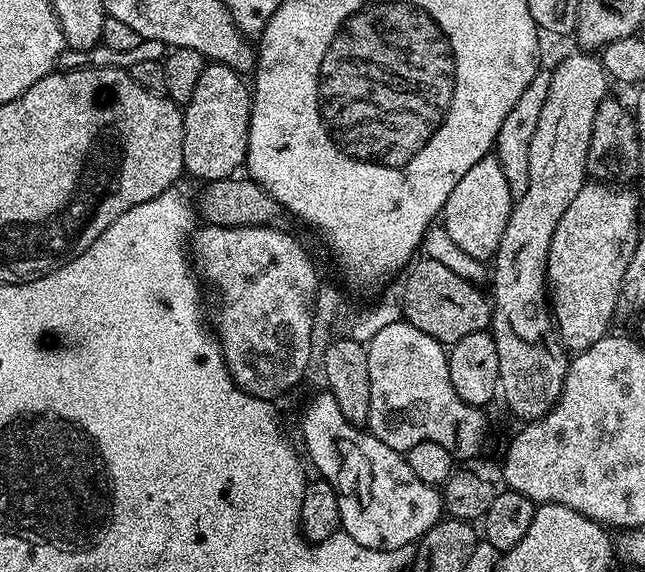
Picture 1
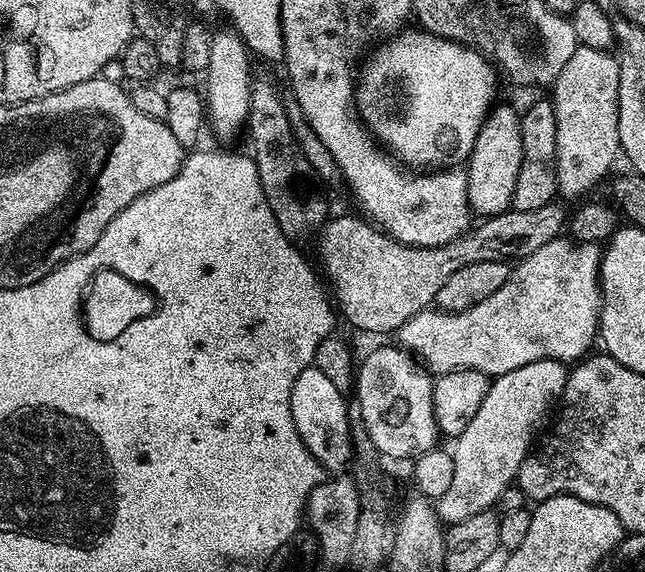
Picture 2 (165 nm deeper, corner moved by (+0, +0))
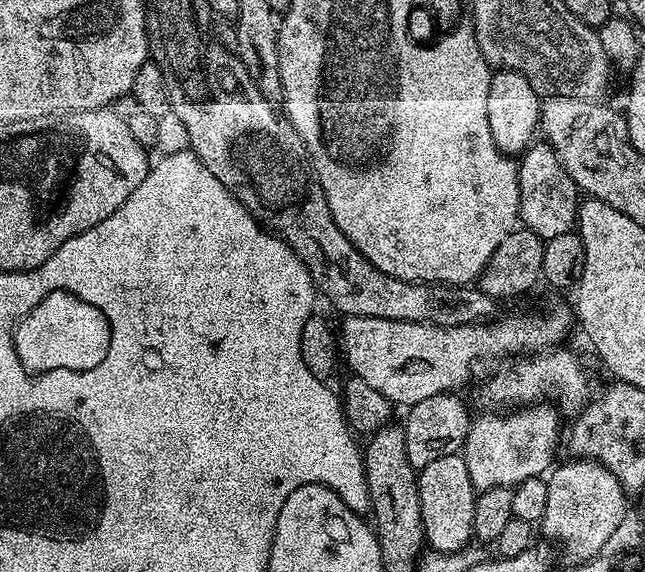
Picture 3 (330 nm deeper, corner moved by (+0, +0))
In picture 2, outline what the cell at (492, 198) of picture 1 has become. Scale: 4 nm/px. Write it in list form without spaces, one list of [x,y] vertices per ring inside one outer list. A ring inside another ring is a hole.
[[[493,107],[484,125],[478,130],[474,150],[468,155],[468,206],[477,217],[497,216],[512,208],[514,186],[518,170],[522,170],[522,130],[519,111],[512,108]]]

